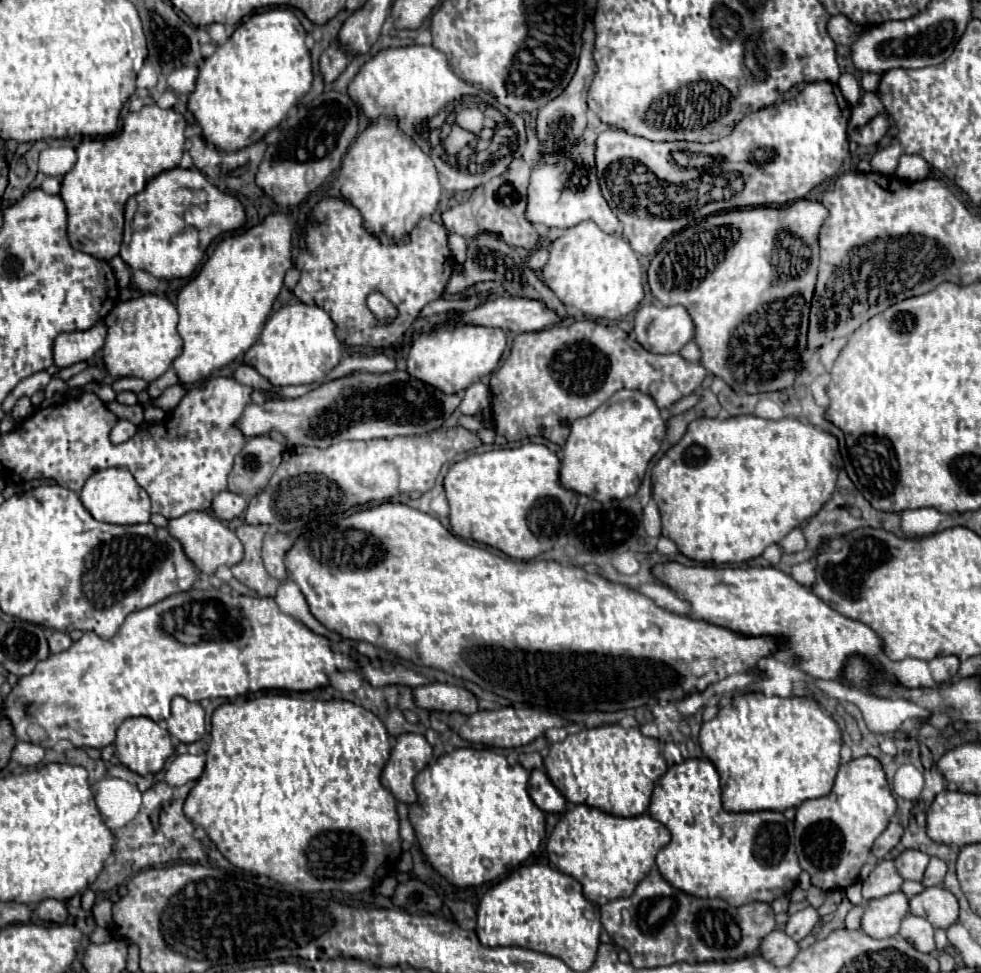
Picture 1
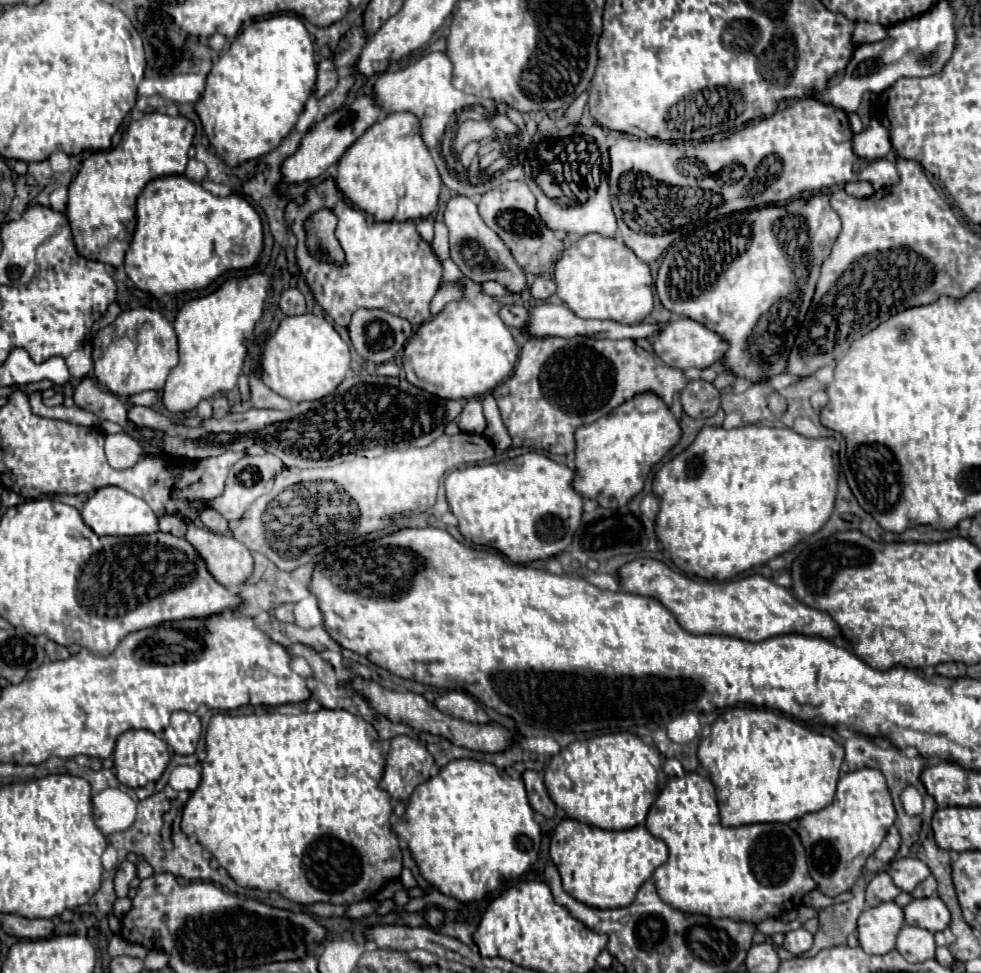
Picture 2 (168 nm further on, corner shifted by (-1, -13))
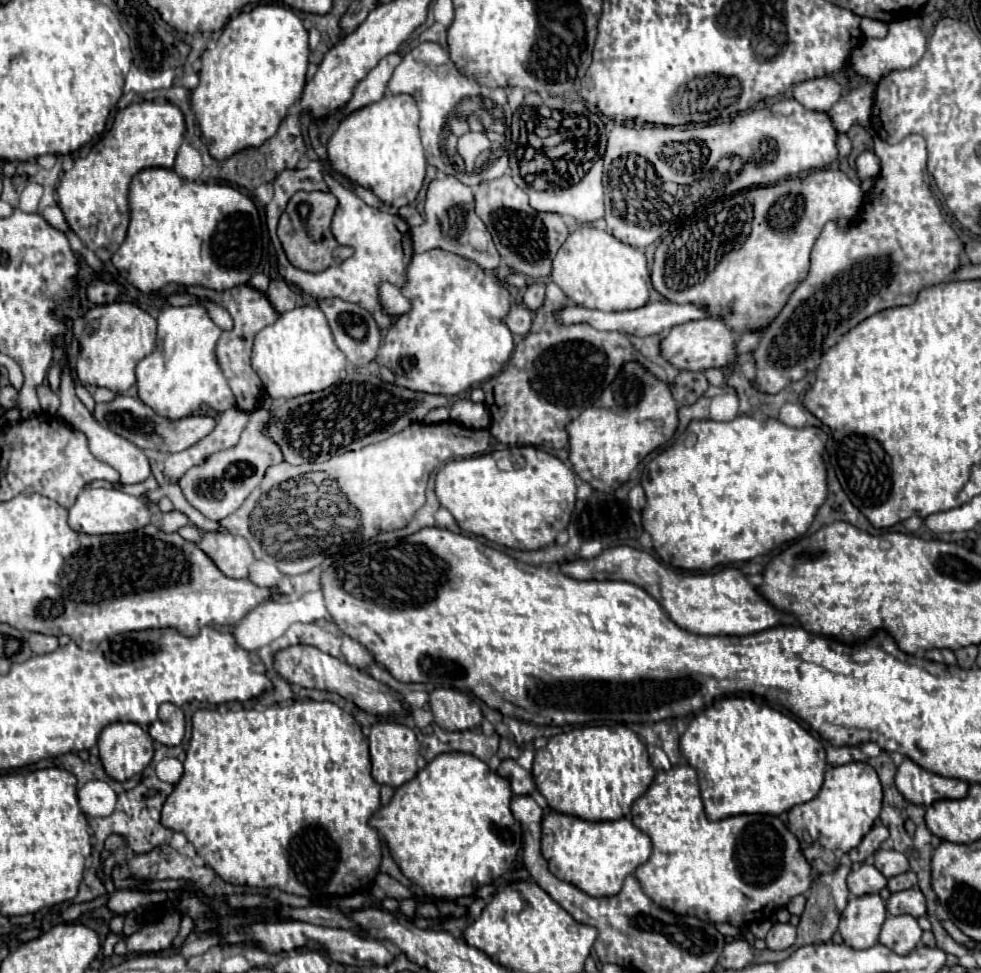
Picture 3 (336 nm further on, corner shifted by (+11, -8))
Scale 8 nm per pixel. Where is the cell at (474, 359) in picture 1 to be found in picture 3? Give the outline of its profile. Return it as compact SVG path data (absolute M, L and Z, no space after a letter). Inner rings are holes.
M430 249L412 257L402 293L412 301L412 309L392 323L376 357L376 363L388 367L402 387L424 393L458 395L502 371L514 351L514 341L502 321L510 307L510 293L494 273L486 273L474 261L454 253Z

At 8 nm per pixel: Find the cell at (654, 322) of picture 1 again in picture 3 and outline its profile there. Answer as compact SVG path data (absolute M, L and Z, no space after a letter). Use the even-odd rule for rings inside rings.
M696 319L682 323L680 327L672 327L672 331L662 337L660 351L668 363L684 371L704 371L710 367L724 367L728 361L734 359L734 343L736 333L732 333L722 319Z

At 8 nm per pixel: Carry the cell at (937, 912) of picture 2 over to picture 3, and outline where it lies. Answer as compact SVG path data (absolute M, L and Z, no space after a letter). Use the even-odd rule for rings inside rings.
M908 889L908 891L894 893L886 901L886 909L890 915L912 915L914 919L924 917L928 913L926 897L922 895L920 889Z

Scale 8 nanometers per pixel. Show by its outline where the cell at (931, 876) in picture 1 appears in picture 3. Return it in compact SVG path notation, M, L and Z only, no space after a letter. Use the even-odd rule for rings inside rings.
M906 871L902 875L896 875L892 879L888 879L888 889L892 893L898 893L898 891L904 891L904 889L912 889L918 885L918 877L914 871Z

